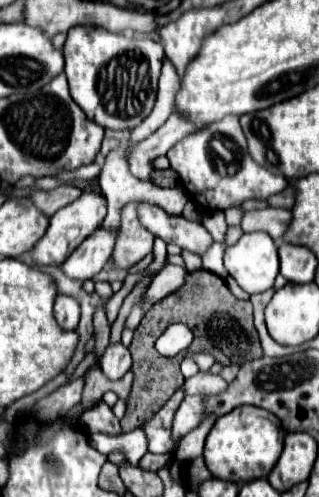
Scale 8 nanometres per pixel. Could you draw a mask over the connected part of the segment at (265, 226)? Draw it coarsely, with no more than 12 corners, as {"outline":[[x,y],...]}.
{"outline":[[290,210],[244,212],[244,232],[268,232],[276,244],[290,224]]}

